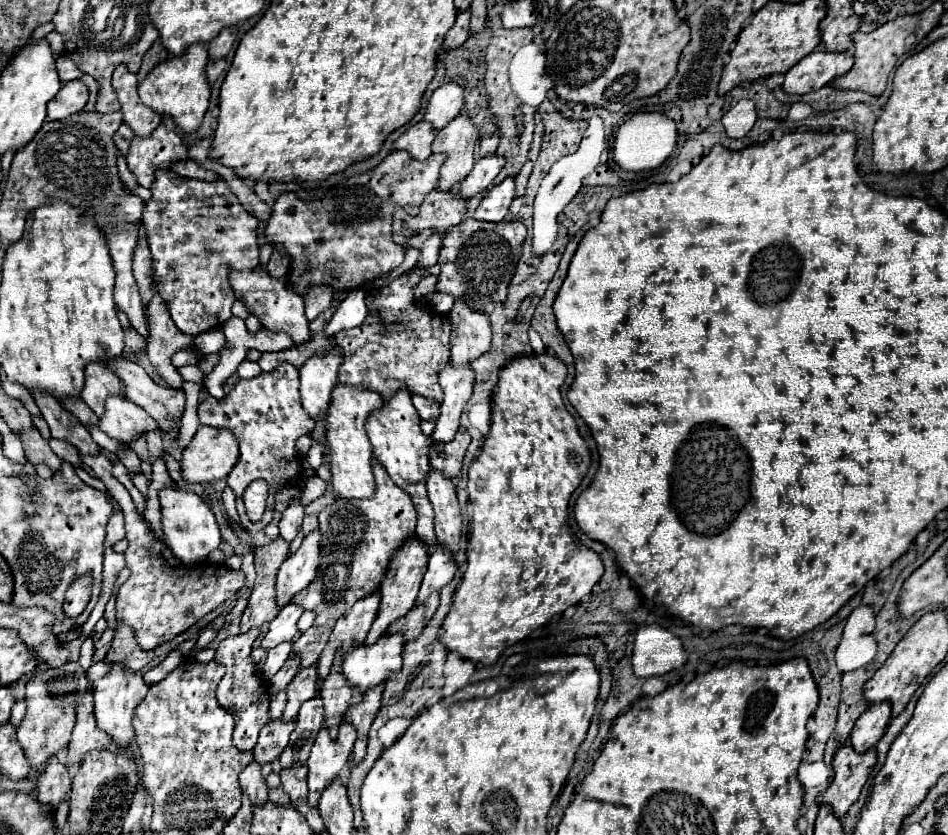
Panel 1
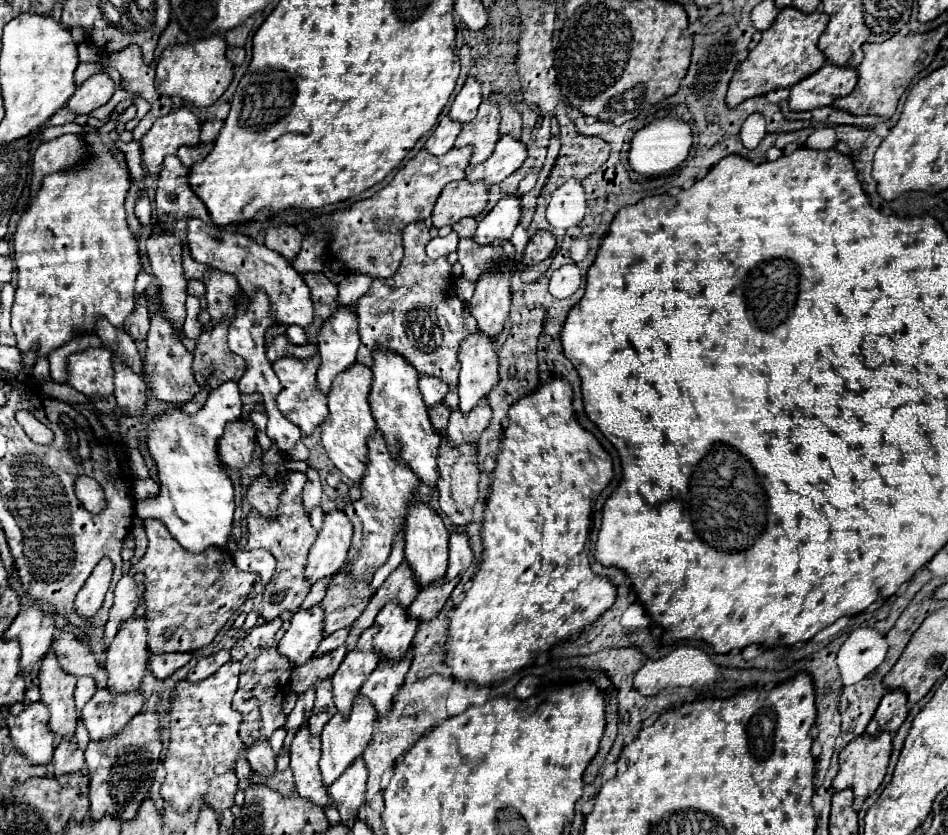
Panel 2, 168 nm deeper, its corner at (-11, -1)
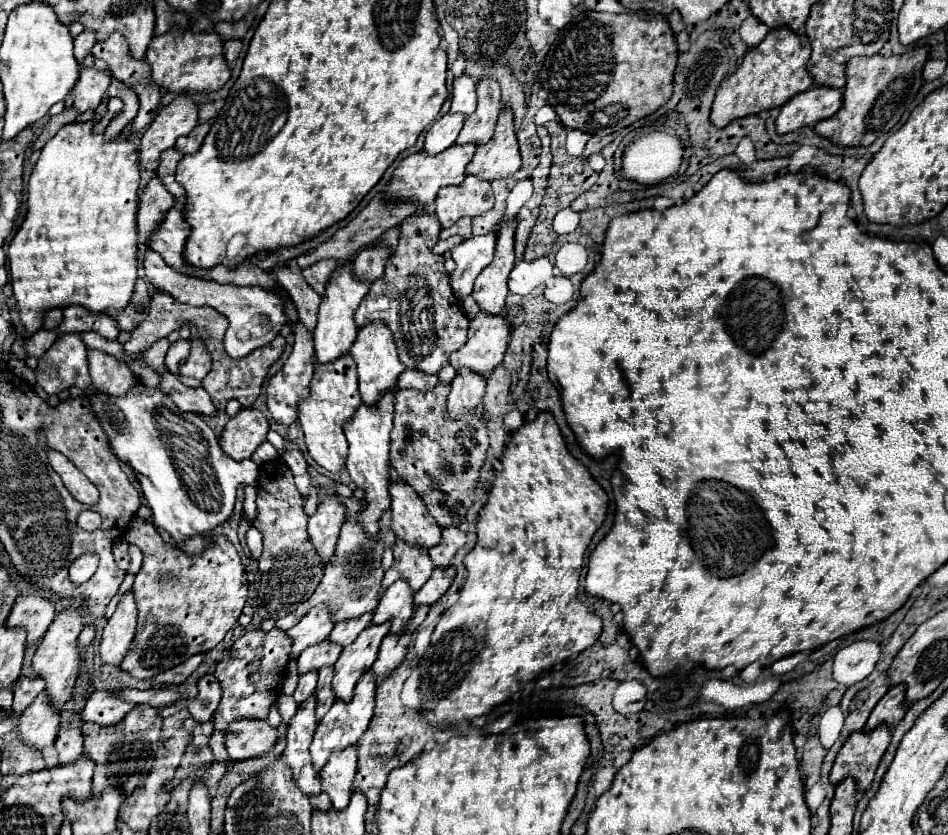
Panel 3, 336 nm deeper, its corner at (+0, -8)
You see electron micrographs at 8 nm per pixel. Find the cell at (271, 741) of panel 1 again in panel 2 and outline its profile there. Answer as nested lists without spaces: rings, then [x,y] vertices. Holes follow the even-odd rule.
[[[308,688],[308,692],[298,696],[298,702],[296,702],[292,714],[286,720],[286,730],[288,732],[296,732],[308,720],[310,712],[312,712],[312,706],[314,706],[314,692],[316,692],[314,688]]]

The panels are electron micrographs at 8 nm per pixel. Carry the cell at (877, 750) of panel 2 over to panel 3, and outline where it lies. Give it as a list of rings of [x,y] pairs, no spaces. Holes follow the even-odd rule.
[[[879,725],[869,733],[855,731],[839,749],[829,781],[837,785],[843,779],[853,777],[857,783],[857,789],[867,791],[873,783],[873,775],[877,771],[877,765],[889,741],[891,741],[891,735],[885,725]]]

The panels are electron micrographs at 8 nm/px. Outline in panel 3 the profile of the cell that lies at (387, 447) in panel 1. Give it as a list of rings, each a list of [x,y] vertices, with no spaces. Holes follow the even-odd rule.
[[[369,323],[363,327],[351,347],[351,357],[357,363],[357,373],[359,373],[359,393],[363,405],[375,405],[385,393],[395,393],[397,391],[397,379],[405,371],[405,365],[397,357],[397,349],[393,343],[391,331],[383,323]]]

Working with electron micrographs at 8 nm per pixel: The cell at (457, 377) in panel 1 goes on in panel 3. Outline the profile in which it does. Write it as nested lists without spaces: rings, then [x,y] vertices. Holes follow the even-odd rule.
[[[479,313],[475,319],[471,319],[465,345],[449,357],[449,363],[457,371],[471,369],[473,373],[487,377],[503,361],[507,335],[509,323],[503,319],[503,315]]]

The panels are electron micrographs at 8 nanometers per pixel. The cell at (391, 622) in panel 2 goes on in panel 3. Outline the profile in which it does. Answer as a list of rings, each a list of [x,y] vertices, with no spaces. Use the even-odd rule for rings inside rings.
[[[399,579],[381,597],[381,601],[373,613],[373,623],[391,621],[389,633],[393,635],[393,631],[401,631],[401,627],[405,627],[405,623],[411,619],[411,615],[413,615],[413,593],[411,593],[407,581]]]

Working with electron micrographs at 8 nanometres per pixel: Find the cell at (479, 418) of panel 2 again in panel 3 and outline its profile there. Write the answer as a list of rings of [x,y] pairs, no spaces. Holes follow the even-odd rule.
[[[459,371],[451,383],[451,393],[447,397],[447,411],[451,419],[459,419],[469,411],[477,411],[485,395],[485,377],[473,371]]]

